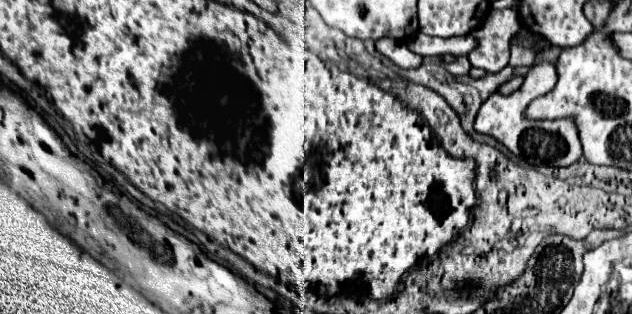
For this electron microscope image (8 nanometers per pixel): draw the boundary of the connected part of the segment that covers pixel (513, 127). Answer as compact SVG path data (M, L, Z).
M542 63L542 65L534 65L522 87L516 89L512 95L504 97L500 93L490 95L476 117L474 129L478 133L490 135L496 141L500 141L504 147L508 147L516 157L520 157L522 161L526 161L528 165L552 165L552 167L566 167L578 161L578 157L582 155L582 145L578 139L578 131L574 121L570 119L544 119L544 121L532 121L528 117L524 117L524 109L528 107L528 103L538 97L538 95L546 95L554 85L556 85L556 67L552 63Z

